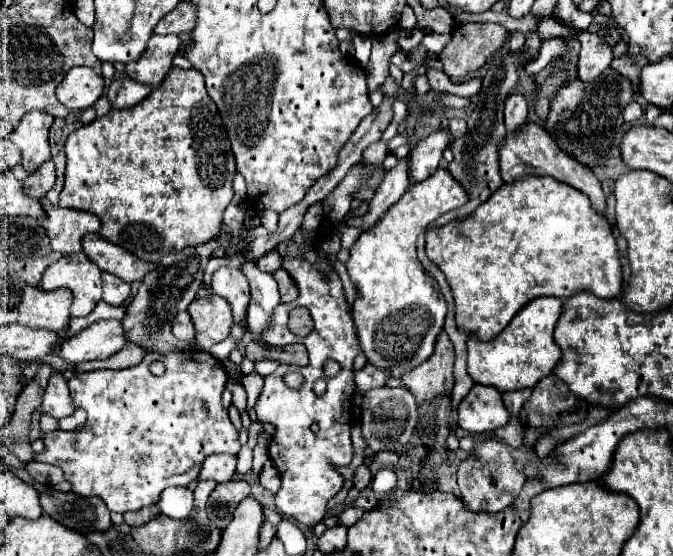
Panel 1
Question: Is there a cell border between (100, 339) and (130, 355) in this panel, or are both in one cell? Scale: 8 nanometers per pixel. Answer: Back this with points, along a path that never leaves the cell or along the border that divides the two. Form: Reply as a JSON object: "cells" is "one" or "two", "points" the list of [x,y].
{"cells":"two","points":[[73,367],[84,361],[106,360],[107,358],[113,356],[113,354],[116,354],[119,350],[122,350],[123,346],[126,346],[128,343]]}

